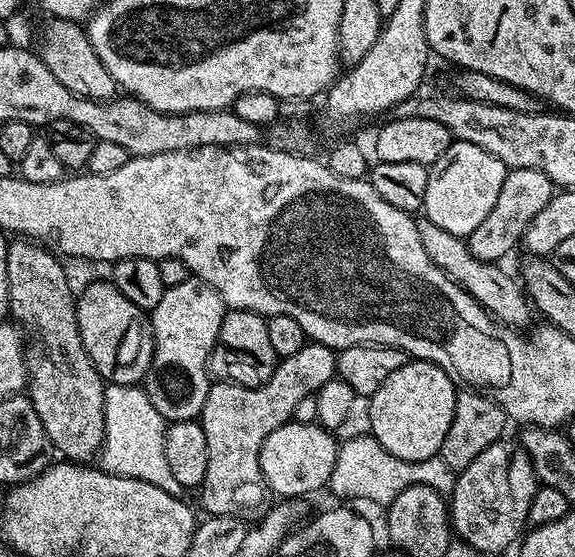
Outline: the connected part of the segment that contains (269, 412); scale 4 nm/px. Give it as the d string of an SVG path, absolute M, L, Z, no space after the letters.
M306 342L299 353L278 362L275 373L261 387L241 387L238 383L217 381L203 401L199 422L207 436L207 477L203 477L199 494L209 515L230 515L236 519L256 521L267 514L271 506L271 492L259 465L259 449L263 441L279 425L290 422L295 405L303 397L316 395L321 387L337 374L334 348Z

